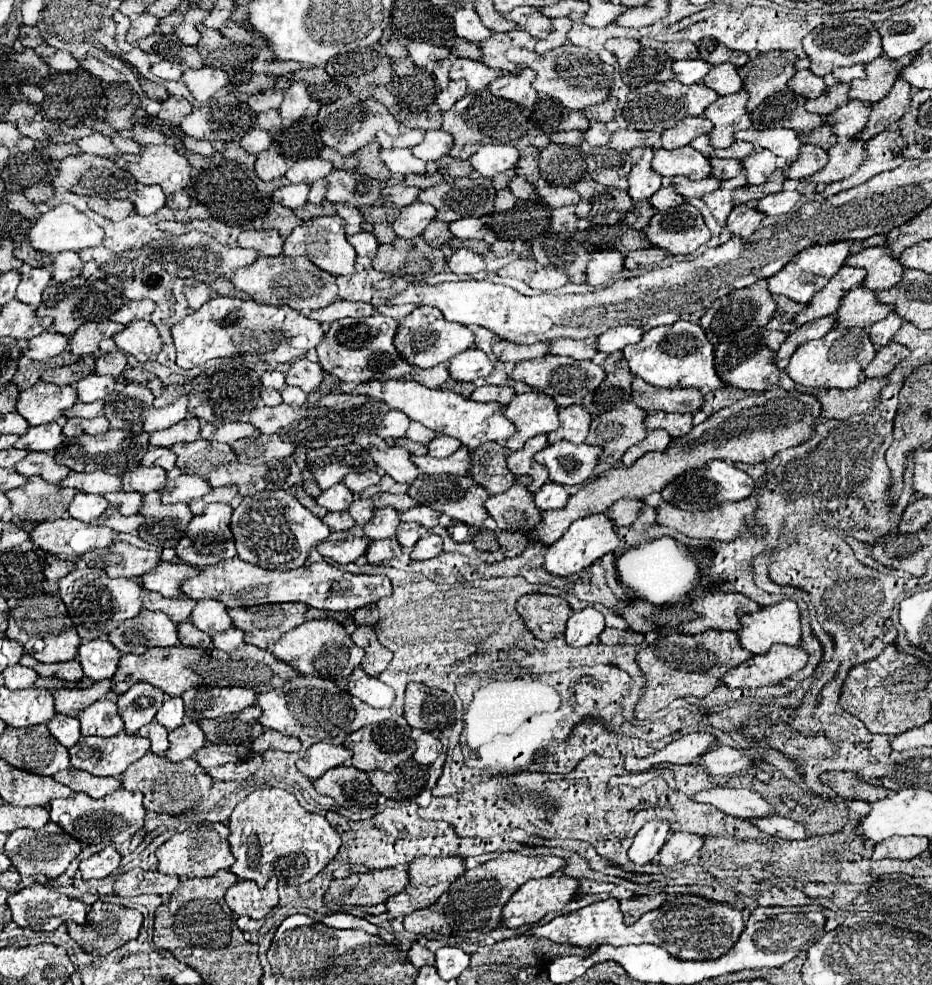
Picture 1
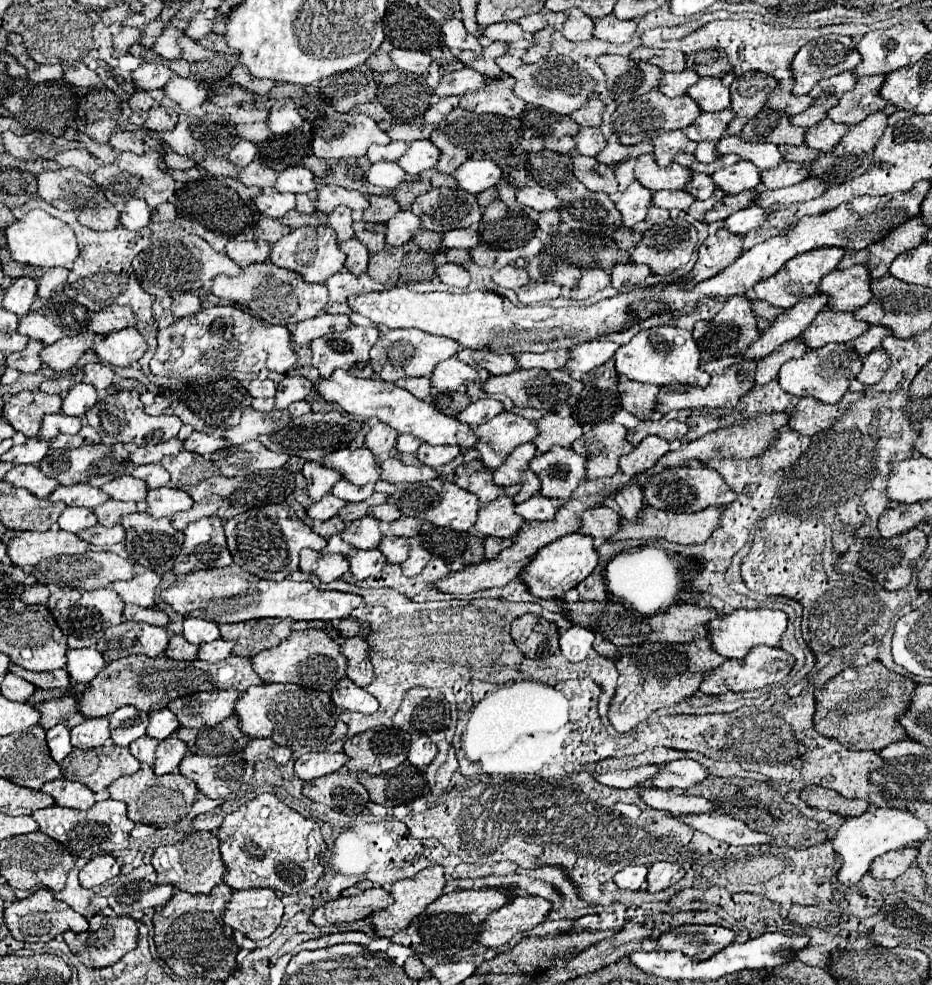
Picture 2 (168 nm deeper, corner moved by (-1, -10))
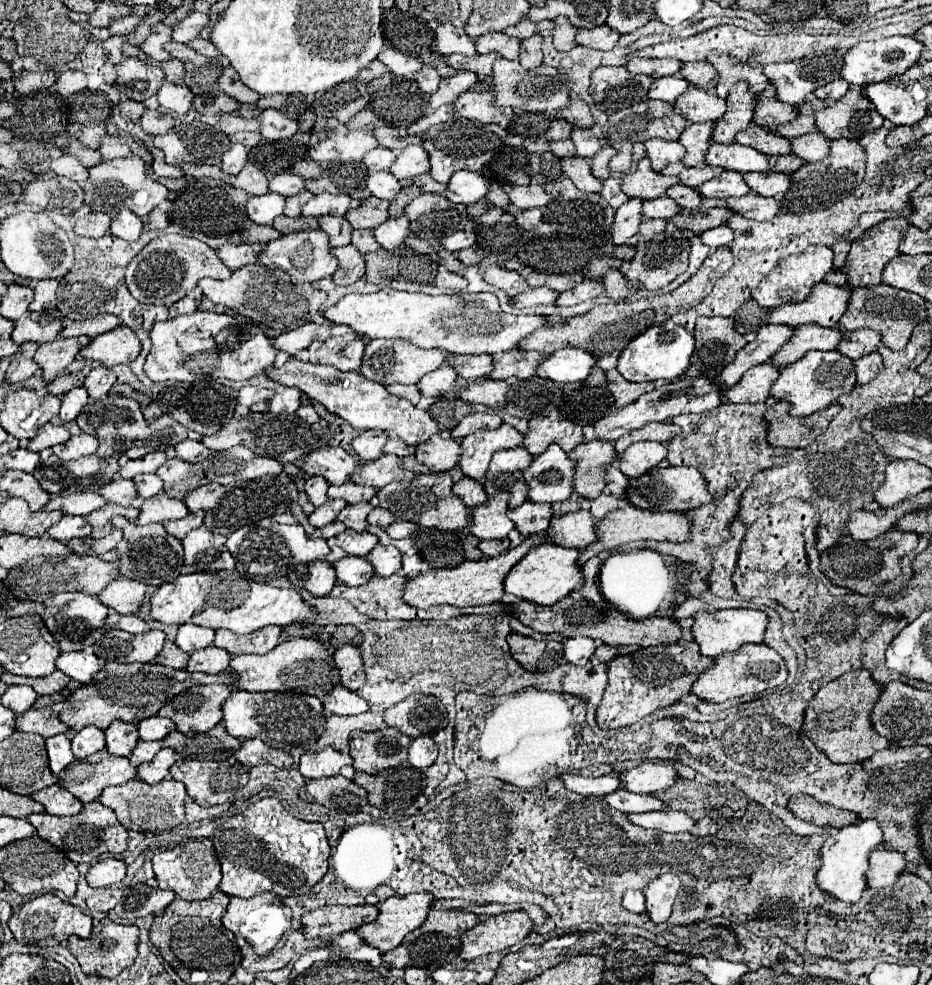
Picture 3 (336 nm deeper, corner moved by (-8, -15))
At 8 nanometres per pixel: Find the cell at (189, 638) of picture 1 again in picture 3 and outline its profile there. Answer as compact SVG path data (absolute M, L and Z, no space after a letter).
M171 641L165 643L163 651L155 659L155 663L161 663L161 665L173 667L173 669L185 669L187 661L189 661L189 655L185 651L179 651L179 647L175 643L171 643Z

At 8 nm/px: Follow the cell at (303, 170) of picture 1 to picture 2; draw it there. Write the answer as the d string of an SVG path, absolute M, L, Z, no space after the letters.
M298 166L298 168L286 168L284 172L280 172L278 178L276 178L276 182L274 182L274 188L278 192L300 194L300 192L316 190L318 184L314 182L314 174L308 168Z

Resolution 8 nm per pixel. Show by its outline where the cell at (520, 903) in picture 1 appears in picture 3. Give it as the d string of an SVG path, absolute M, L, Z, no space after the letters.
M523 909L489 917L463 935L461 957L471 961L487 953L511 949L513 945L523 941L531 931L533 921Z

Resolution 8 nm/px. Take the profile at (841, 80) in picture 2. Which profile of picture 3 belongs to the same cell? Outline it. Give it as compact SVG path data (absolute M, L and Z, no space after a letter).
M837 79L837 81L831 81L831 83L823 85L823 87L817 89L815 93L817 93L821 99L837 101L837 99L841 99L847 91L849 91L849 83L847 83L845 79Z

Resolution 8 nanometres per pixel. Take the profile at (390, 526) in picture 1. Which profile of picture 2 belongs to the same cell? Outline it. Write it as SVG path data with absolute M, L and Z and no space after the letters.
M364 516L364 518L360 518L360 520L350 522L340 536L342 536L342 540L346 540L350 546L360 548L360 550L378 548L380 538L382 538L380 522L378 522L376 518Z

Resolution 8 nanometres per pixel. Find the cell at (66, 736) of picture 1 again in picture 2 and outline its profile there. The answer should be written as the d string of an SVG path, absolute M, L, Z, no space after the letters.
M58 724L58 726L54 726L46 732L46 742L48 742L48 748L50 748L50 756L56 762L62 762L72 752L70 730L62 724Z

